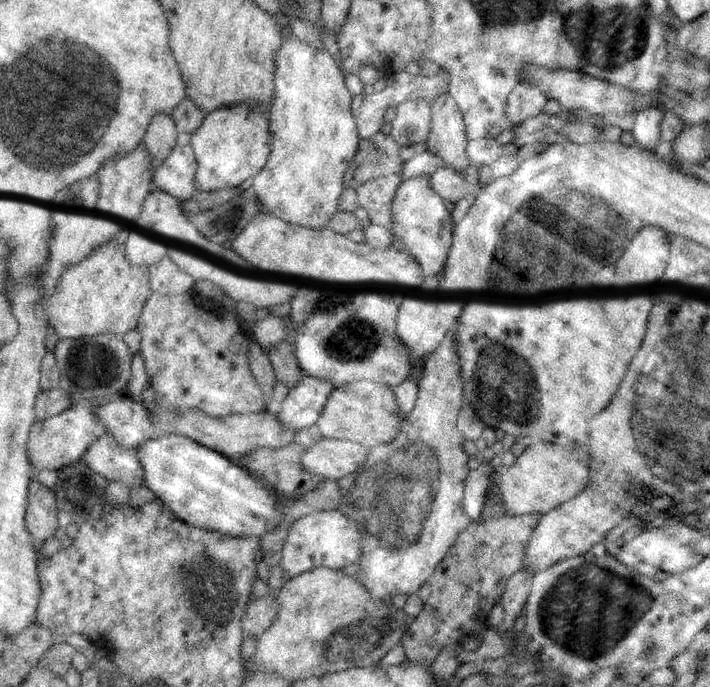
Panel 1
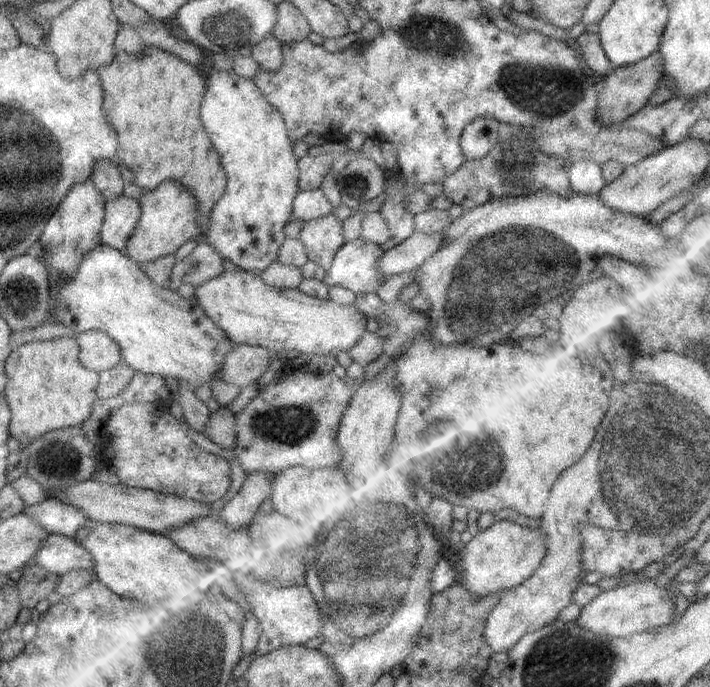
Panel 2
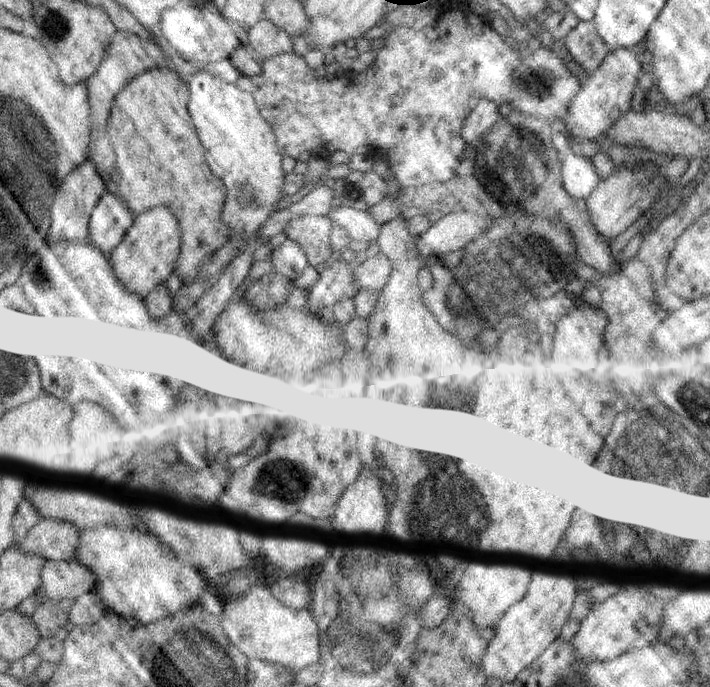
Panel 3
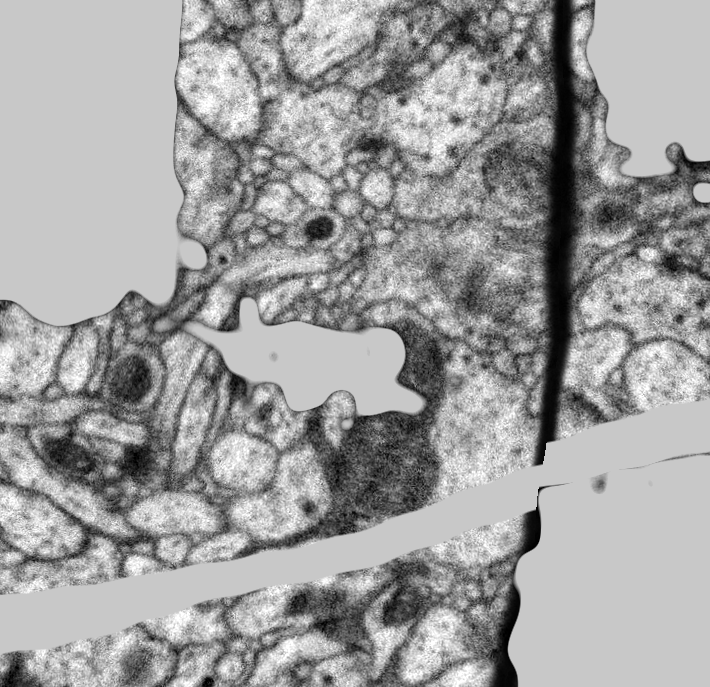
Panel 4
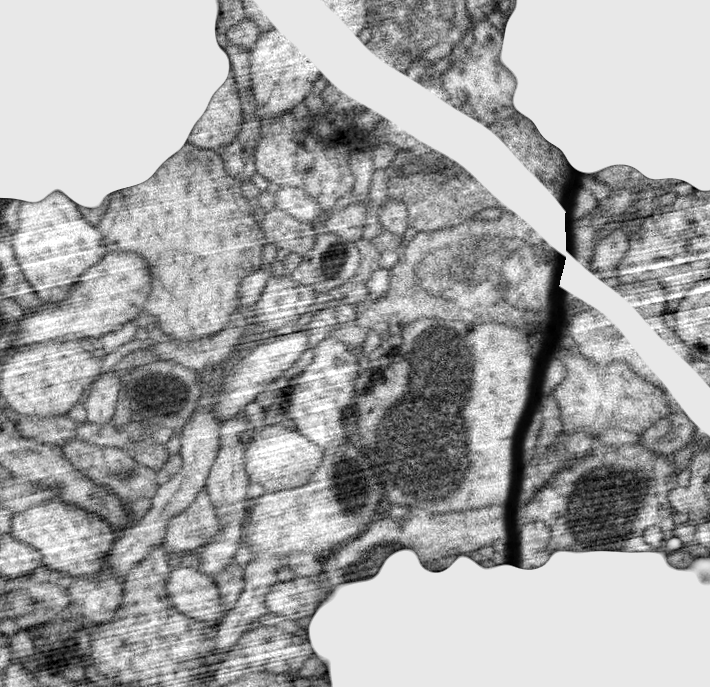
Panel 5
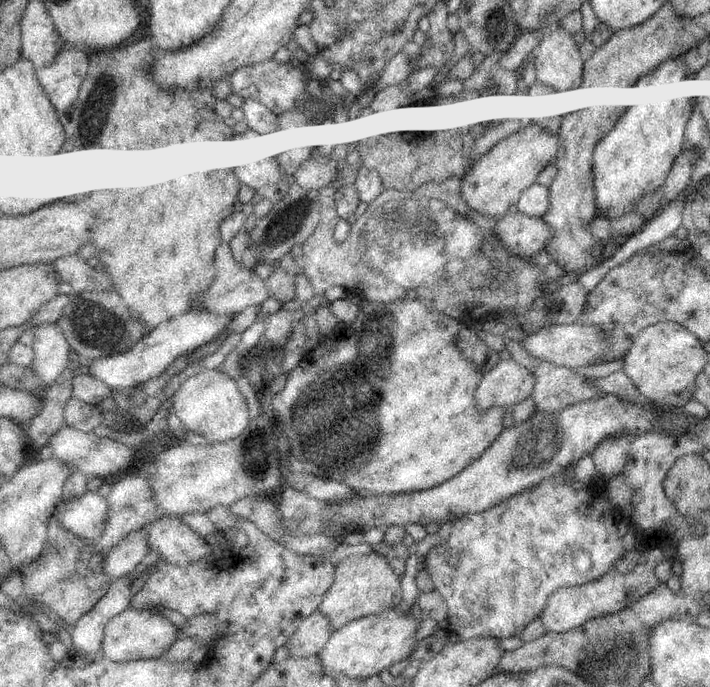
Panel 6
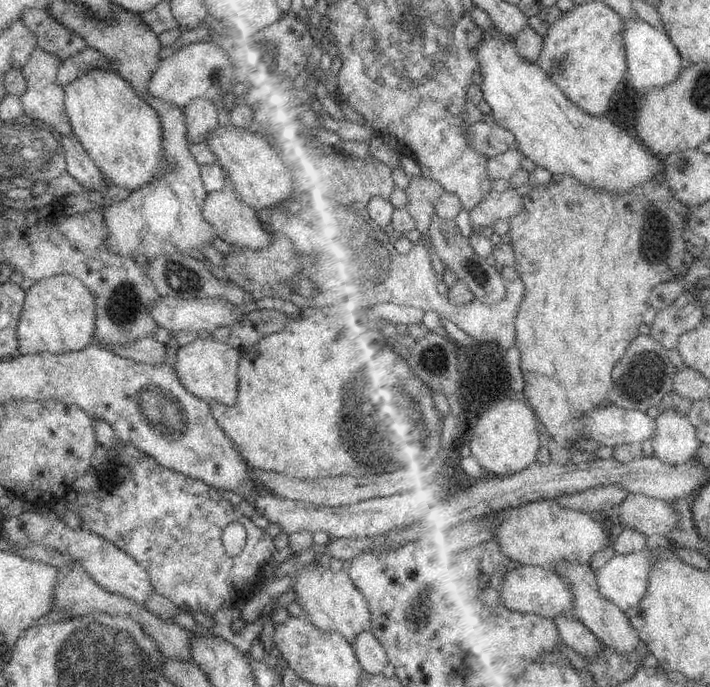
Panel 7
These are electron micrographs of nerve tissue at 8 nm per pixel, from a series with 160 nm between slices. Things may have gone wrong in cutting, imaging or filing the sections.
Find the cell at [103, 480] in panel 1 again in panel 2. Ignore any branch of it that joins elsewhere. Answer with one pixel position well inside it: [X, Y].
[37, 584]

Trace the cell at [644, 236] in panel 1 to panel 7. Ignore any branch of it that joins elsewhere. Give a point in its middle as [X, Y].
[207, 369]

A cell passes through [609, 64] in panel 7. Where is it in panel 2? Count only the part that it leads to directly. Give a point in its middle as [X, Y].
[247, 225]

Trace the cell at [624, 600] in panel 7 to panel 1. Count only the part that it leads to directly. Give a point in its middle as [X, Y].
[324, 538]

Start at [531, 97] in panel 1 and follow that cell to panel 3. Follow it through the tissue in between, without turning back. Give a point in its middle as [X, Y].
[486, 113]

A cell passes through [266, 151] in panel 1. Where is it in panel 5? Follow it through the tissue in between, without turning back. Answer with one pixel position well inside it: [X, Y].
[111, 295]

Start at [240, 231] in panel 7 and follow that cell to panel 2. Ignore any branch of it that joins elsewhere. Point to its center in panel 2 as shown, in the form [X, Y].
[642, 188]

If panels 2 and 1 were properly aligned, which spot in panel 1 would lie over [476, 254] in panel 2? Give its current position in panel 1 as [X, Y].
[525, 209]

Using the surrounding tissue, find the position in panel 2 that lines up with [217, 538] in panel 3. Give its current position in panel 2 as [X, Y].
[194, 530]

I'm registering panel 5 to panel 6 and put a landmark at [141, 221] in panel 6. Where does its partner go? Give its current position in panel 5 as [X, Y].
[169, 281]

